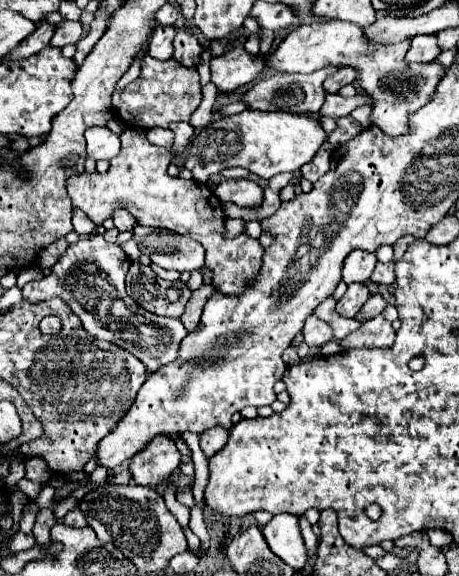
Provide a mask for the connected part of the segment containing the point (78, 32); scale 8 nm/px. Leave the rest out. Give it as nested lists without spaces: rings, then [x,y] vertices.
[[[62,21],[60,25],[56,25],[56,31],[54,31],[50,45],[62,49],[64,45],[78,43],[80,37],[82,37],[82,25],[78,21]]]

